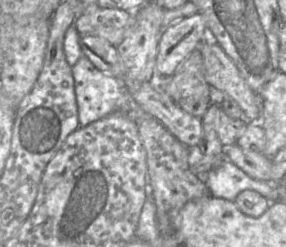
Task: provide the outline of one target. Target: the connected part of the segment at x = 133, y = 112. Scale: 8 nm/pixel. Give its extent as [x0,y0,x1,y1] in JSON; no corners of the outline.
[72,56,149,126]

